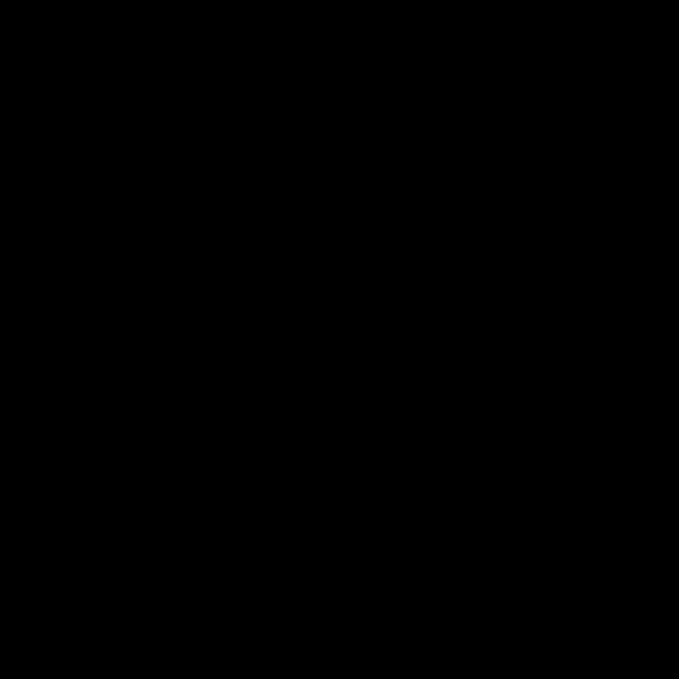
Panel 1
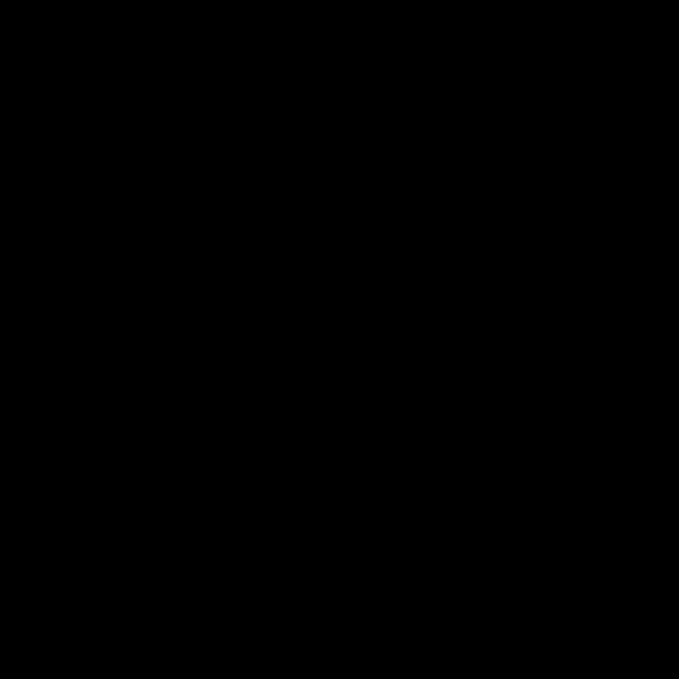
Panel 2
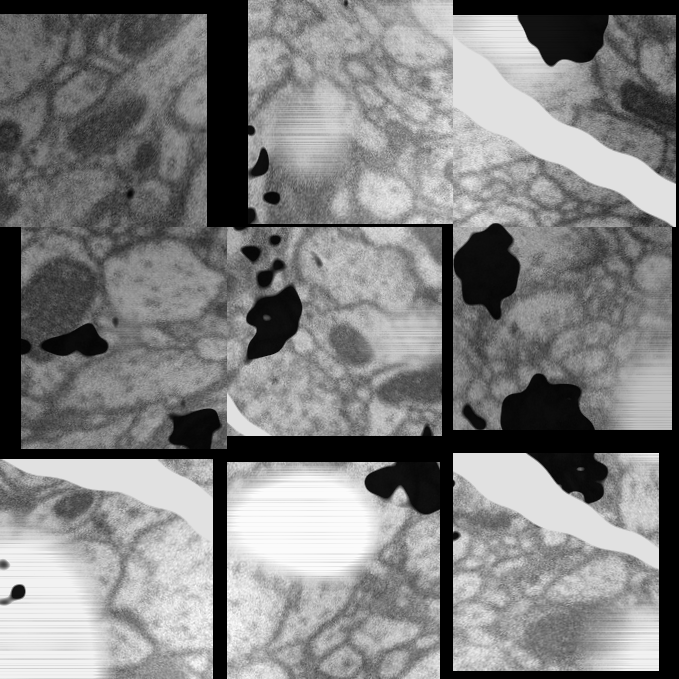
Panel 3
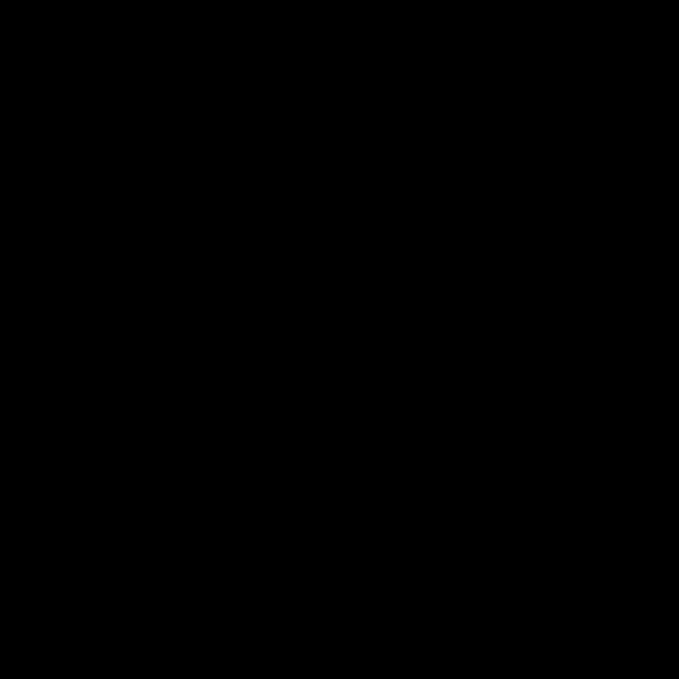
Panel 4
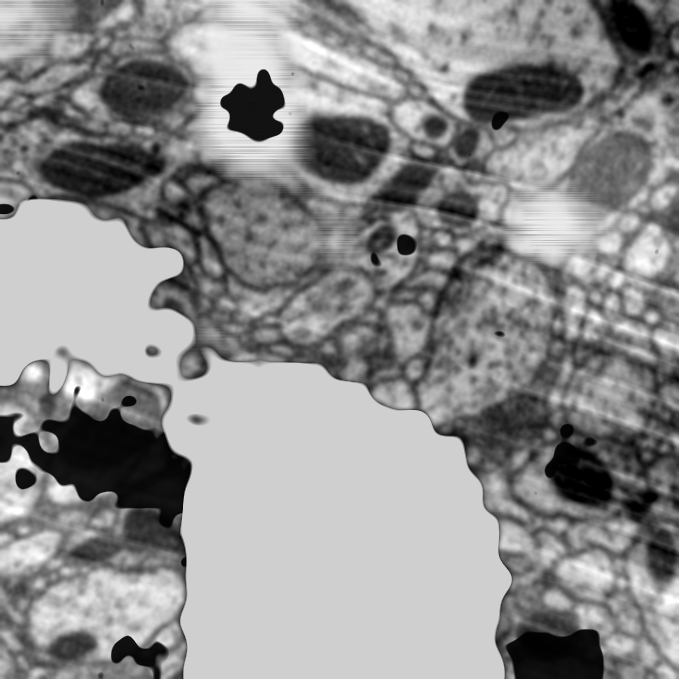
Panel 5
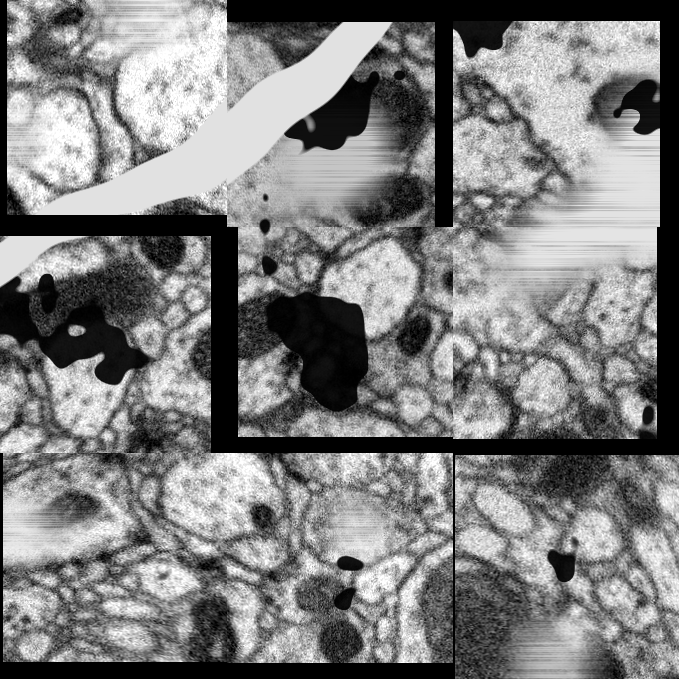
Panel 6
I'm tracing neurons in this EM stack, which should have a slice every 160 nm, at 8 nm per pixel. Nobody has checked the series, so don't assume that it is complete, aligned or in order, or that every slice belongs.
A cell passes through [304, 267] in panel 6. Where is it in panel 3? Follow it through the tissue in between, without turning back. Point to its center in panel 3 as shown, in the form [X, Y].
[545, 191]

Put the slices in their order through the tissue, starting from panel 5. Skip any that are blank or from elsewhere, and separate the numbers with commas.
5, 3, 6

